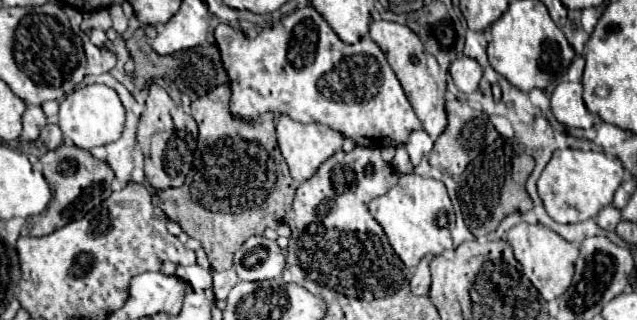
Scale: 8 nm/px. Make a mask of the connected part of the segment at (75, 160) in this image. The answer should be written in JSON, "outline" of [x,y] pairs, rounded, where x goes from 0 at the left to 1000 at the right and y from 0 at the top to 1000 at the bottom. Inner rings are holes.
{"outline":[[[94,453],[91,466],[82,466],[72,484],[66,484],[63,509],[66,509],[66,541],[85,609],[75,647],[63,672],[41,684],[41,703],[35,709],[31,734],[50,734],[50,741],[78,734],[82,722],[100,709],[104,697],[129,684],[144,647],[154,647],[176,603],[179,541],[173,516],[160,497],[151,497],[141,472],[122,466],[119,453]]]}

